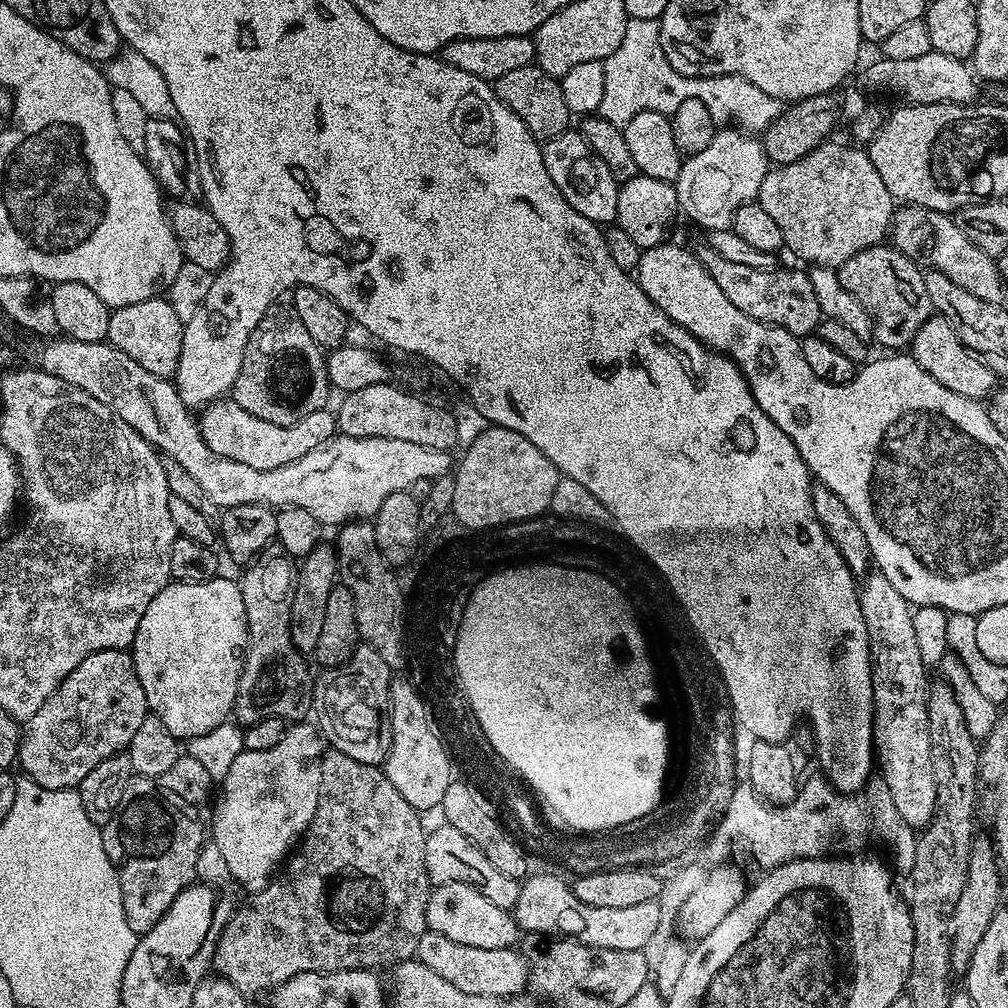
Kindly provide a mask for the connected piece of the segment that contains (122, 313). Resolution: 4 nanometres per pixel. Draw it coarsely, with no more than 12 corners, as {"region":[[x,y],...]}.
{"region":[[163,296],[108,314],[107,343],[175,377],[184,321]]}

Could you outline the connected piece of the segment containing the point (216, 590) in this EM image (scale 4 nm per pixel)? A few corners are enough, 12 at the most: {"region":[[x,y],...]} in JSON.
{"region":[[223,574],[168,583],[131,646],[151,715],[187,742],[232,716],[248,648]]}

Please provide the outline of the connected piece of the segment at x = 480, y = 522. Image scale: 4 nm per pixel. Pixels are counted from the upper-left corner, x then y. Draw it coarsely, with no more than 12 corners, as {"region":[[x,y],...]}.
{"region":[[485,429],[455,465],[468,530],[543,517],[560,471],[530,438]]}

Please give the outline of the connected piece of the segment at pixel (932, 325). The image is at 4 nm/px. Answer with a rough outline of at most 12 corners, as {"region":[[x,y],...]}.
{"region":[[933,314],[910,355],[946,390],[991,397],[998,377],[960,341],[957,325]]}

